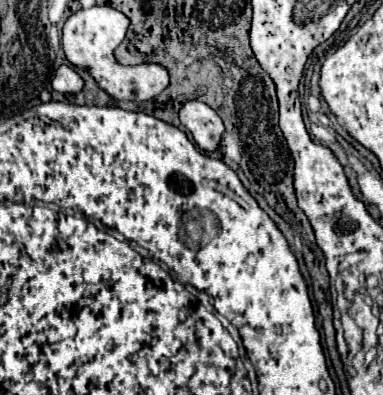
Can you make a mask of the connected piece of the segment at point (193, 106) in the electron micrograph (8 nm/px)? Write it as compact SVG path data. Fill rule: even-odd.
M190 100L180 110L180 122L190 130L198 148L204 152L214 152L220 148L224 136L222 118L204 102Z

